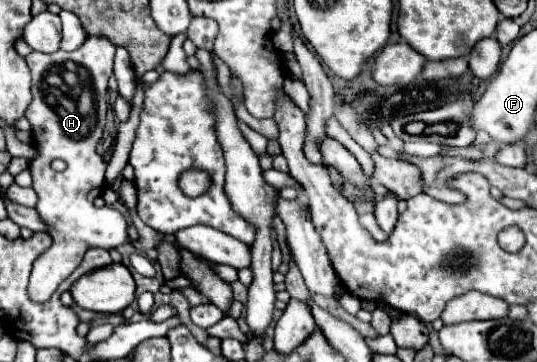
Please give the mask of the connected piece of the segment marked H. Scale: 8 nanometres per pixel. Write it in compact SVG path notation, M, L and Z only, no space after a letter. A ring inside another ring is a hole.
M88 37L82 47L78 47L72 53L56 51L56 53L30 53L26 57L26 63L32 71L32 101L26 109L26 119L32 125L32 147L38 151L34 159L30 159L30 173L32 173L32 189L38 195L36 211L42 219L42 223L48 227L48 235L52 237L50 249L46 249L36 261L30 275L30 299L36 303L44 303L50 299L50 295L58 289L58 285L70 277L70 273L80 265L84 253L94 247L112 249L124 243L130 243L130 237L126 233L126 219L120 211L112 207L101 208L94 205L94 199L104 189L104 173L106 163L96 153L96 145L102 137L104 125L106 125L106 109L108 109L108 77L112 75L112 63L114 63L114 51L116 47L104 39L104 37ZM52 159L64 159L68 163L66 171L62 173L50 173L50 161Z

